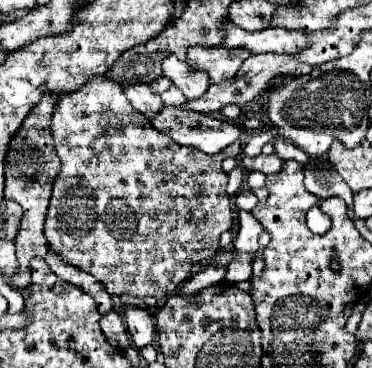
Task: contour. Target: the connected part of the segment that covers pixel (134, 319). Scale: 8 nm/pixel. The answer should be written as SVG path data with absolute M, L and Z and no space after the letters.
M128 306L128 308L124 308L124 316L126 316L128 332L132 334L132 340L138 348L154 344L156 326L154 326L154 318L150 312L140 310L136 306Z

